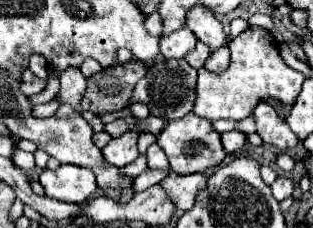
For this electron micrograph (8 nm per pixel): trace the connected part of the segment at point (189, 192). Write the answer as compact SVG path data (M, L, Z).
M169 173L169 177L165 177L161 181L163 189L167 191L167 195L175 201L177 209L187 211L189 207L193 207L197 191L207 187L207 177L203 173L191 173L191 175L177 175L177 173Z

